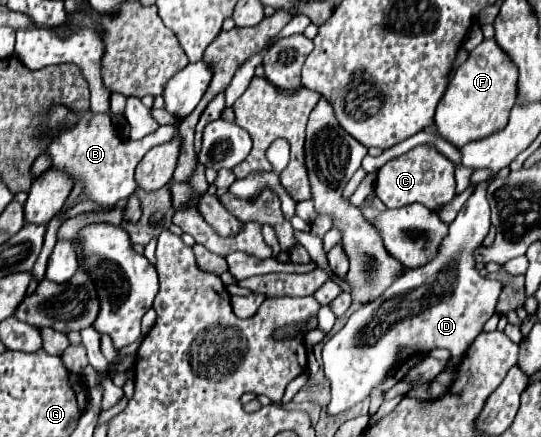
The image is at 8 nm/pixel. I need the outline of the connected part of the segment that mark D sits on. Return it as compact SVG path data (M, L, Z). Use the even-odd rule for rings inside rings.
M478 183L476 191L470 195L466 205L460 209L456 219L450 223L450 233L448 233L448 239L444 239L444 247L440 247L440 255L432 263L426 263L424 267L408 269L404 275L400 275L400 279L396 279L396 283L392 283L392 287L388 287L388 291L384 291L384 295L380 295L376 301L354 311L350 315L348 323L324 343L322 367L324 367L326 379L332 385L332 401L328 405L328 413L332 413L332 415L342 413L342 411L350 409L352 405L368 399L370 393L386 379L386 373L396 365L400 349L420 349L420 351L428 353L432 349L444 347L450 351L452 357L464 355L464 351L472 345L472 341L482 333L484 323L494 315L498 297L504 287L502 281L480 277L480 273L474 269L472 249L478 247L480 241L484 241L488 229L490 229L490 205L486 199L486 183ZM378 315L380 315L378 323L386 329L382 331L380 339L376 339L370 345L366 341L368 335L360 335L360 333Z

